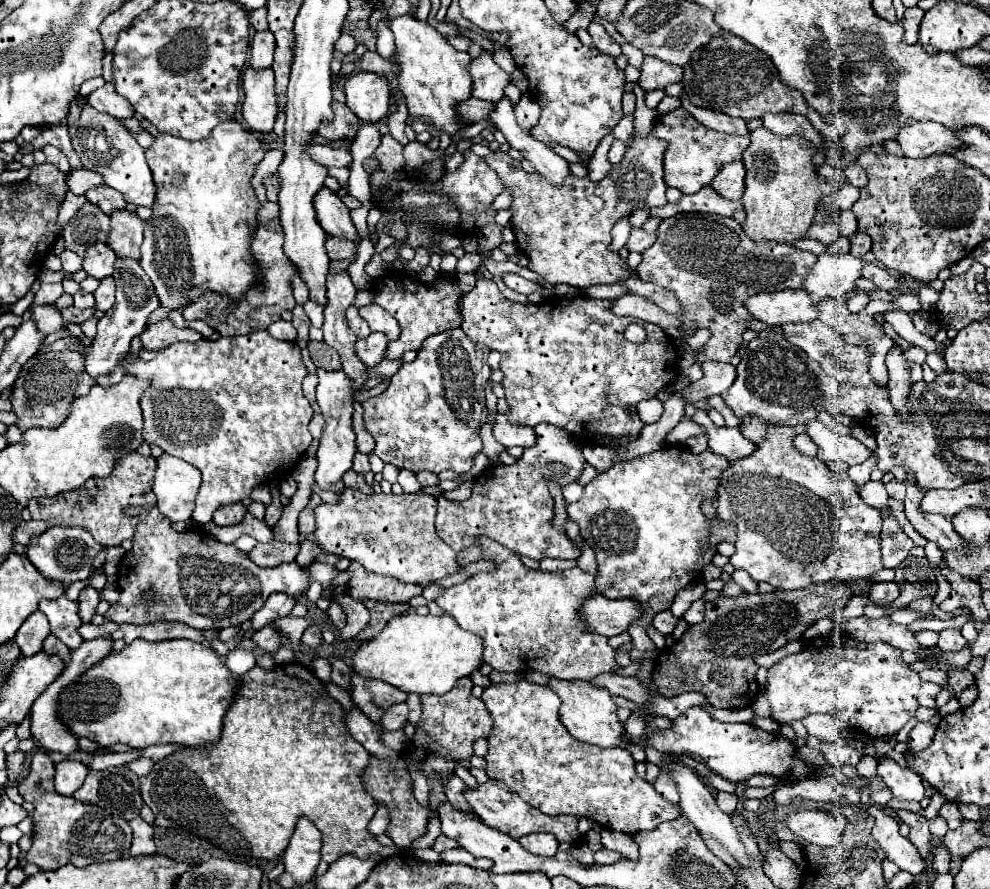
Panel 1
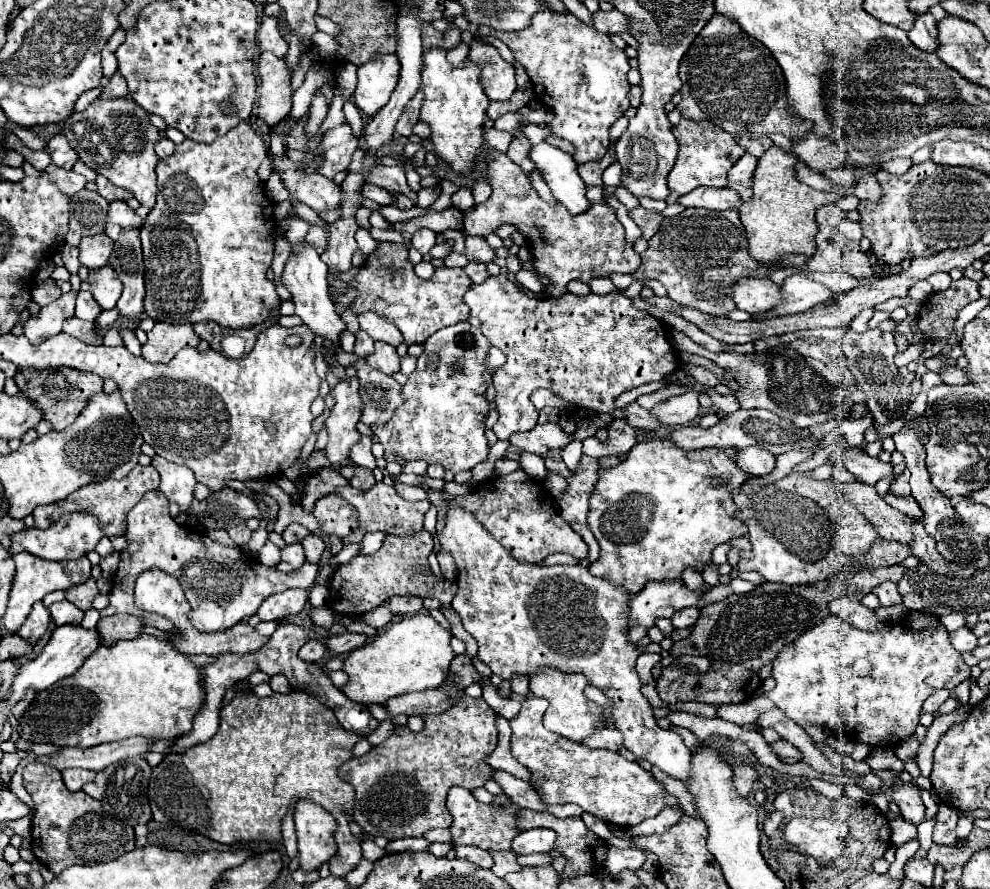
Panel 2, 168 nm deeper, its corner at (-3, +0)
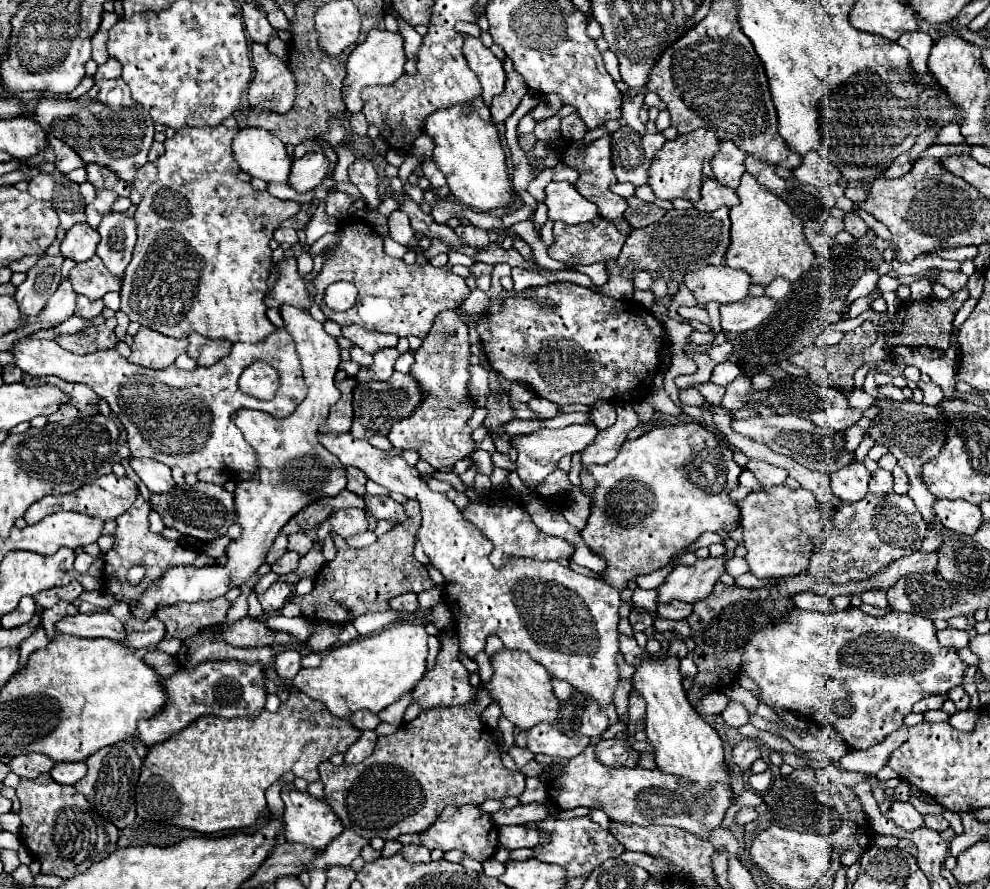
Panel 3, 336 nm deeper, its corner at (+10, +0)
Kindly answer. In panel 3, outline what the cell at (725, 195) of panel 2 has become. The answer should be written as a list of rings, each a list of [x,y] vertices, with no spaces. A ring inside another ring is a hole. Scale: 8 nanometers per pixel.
[[[704,178],[704,184],[702,184],[702,198],[692,202],[694,208],[698,210],[704,210],[704,212],[710,212],[714,208],[720,208],[720,206],[736,206],[738,204],[738,196],[734,190],[718,184],[716,180],[710,180],[710,178]]]

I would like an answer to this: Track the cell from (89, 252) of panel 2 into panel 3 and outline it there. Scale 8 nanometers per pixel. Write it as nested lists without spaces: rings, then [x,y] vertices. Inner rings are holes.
[[[76,224],[66,232],[64,242],[60,244],[60,252],[64,258],[74,262],[86,262],[96,254],[96,246],[100,242],[100,234],[92,230],[88,224]]]

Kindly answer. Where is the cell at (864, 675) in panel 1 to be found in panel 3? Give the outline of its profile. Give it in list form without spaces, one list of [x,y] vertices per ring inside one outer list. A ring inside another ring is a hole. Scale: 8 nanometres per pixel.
[[[848,606],[846,610],[830,614],[794,608],[786,622],[764,628],[764,632],[754,632],[750,644],[744,648],[740,674],[750,676],[760,686],[760,702],[772,708],[798,712],[806,720],[818,724],[830,724],[842,734],[850,748],[868,750],[902,728],[902,720],[912,712],[914,702],[932,694],[944,696],[950,688],[960,686],[964,670],[966,664],[956,656],[956,650],[938,644],[932,620],[904,612],[890,612],[882,618],[874,618],[860,608]],[[836,704],[842,704],[848,712],[844,712],[844,716],[836,714]]]

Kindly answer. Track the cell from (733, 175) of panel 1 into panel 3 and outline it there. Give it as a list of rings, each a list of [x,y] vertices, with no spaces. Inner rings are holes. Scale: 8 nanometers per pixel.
[[[724,142],[718,156],[712,158],[712,172],[716,180],[728,188],[736,188],[740,184],[740,176],[744,174],[744,158],[746,154],[732,142]]]

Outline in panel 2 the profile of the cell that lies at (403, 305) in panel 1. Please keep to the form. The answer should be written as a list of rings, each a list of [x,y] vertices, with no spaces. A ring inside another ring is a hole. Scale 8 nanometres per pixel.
[[[377,242],[375,252],[367,256],[367,262],[357,270],[357,276],[351,282],[341,280],[341,290],[347,288],[357,290],[357,296],[351,302],[355,314],[373,310],[379,316],[385,316],[403,332],[407,344],[423,344],[437,330],[467,320],[469,308],[463,302],[463,294],[471,286],[473,282],[463,272],[463,268],[447,268],[447,266],[435,268],[429,280],[421,280],[415,274],[413,264],[409,262],[405,244],[393,242]],[[355,302],[367,302],[367,306],[355,308]]]

